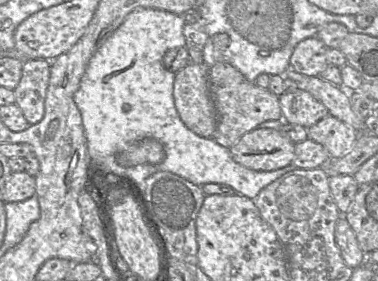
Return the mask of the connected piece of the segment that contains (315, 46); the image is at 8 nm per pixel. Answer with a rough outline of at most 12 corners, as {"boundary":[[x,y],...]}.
{"boundary":[[317,37],[300,41],[290,68],[319,76],[327,67],[327,47]]}

